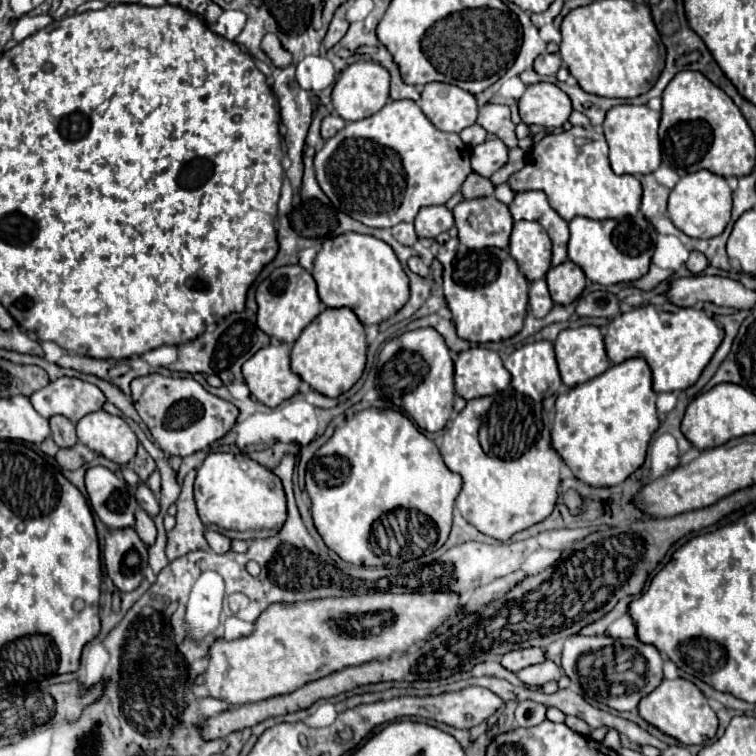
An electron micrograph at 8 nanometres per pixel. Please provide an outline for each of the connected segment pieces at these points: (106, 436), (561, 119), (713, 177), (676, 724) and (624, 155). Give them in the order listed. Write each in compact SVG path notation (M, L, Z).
M105 410L85 414L75 426L79 442L117 464L127 464L137 452L137 436L129 424Z
M549 82L527 86L519 100L519 114L525 124L537 124L543 128L561 128L573 108L569 96Z
M709 170L685 174L669 194L669 218L673 224L693 238L719 236L731 220L731 188L723 176Z
M665 678L653 692L641 698L639 714L661 732L677 738L681 744L703 744L705 740L711 740L717 734L719 726L717 716L711 710L707 698L693 682L685 678L675 678L675 680Z
M619 104L609 110L603 122L605 140L609 144L609 160L615 174L633 174L643 176L651 174L661 164L661 144L657 136L661 114L649 106L637 104Z

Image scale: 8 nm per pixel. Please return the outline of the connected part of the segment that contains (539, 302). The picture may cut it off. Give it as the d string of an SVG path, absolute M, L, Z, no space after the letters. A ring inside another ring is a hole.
M537 280L537 282L531 284L531 288L529 288L529 306L531 306L531 314L535 318L543 318L553 308L553 300L549 296L545 280Z

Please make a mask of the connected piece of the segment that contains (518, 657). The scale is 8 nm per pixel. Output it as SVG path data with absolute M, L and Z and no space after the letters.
M525 648L525 650L513 650L509 654L505 654L501 658L501 664L511 670L511 672L519 672L523 670L525 666L531 666L531 664L539 664L545 660L545 654L541 648Z

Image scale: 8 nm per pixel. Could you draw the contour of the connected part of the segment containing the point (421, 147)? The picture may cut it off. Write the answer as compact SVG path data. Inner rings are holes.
M389 100L377 114L373 114L369 118L363 118L363 120L357 120L357 122L349 122L343 130L339 130L333 138L329 138L325 142L325 146L315 154L315 178L317 178L319 186L321 186L321 190L327 194L327 198L333 202L333 206L337 206L337 210L349 214L351 218L363 222L365 226L373 226L373 228L391 228L391 226L395 226L399 222L413 222L417 212L419 212L419 208L445 204L461 188L461 184L465 182L465 178L469 174L471 174L469 146L463 144L459 134L449 134L449 132L443 132L443 130L435 128L413 100Z

